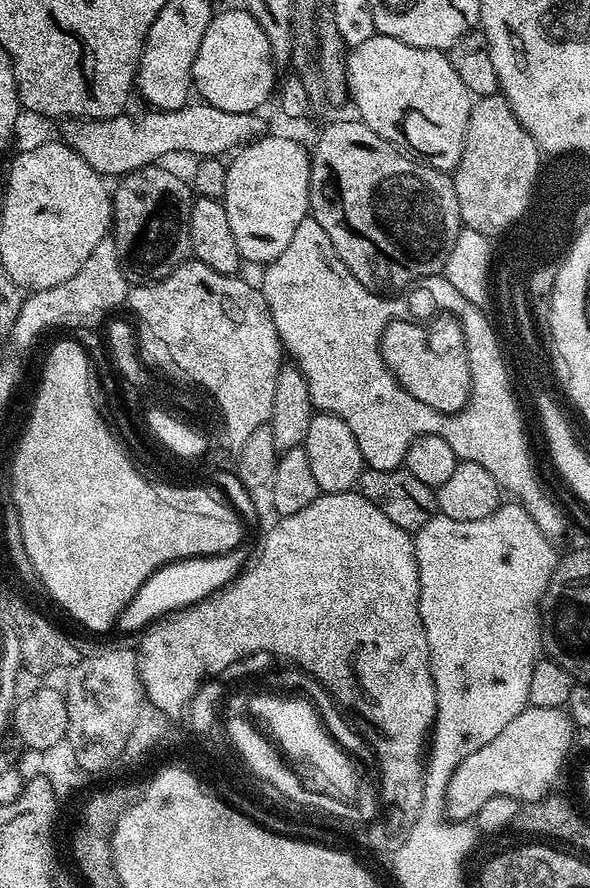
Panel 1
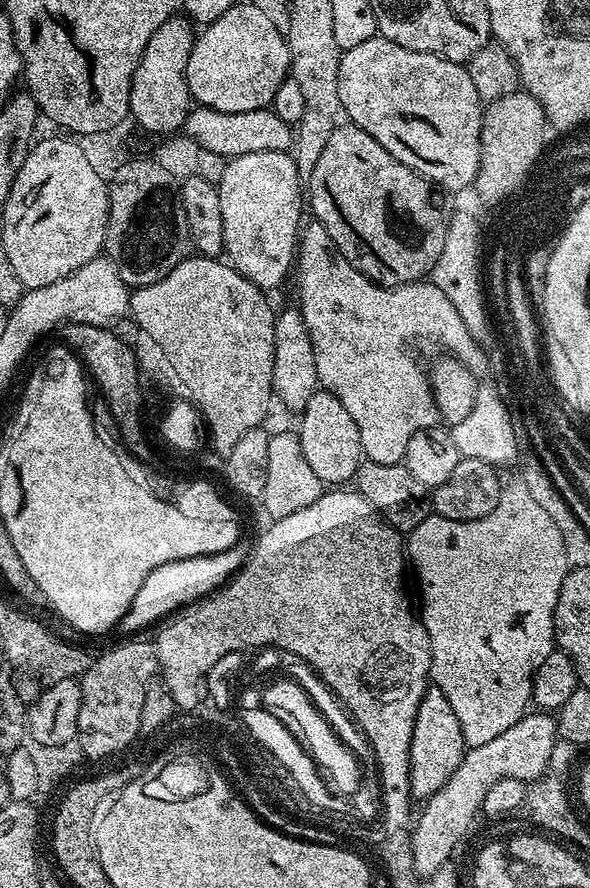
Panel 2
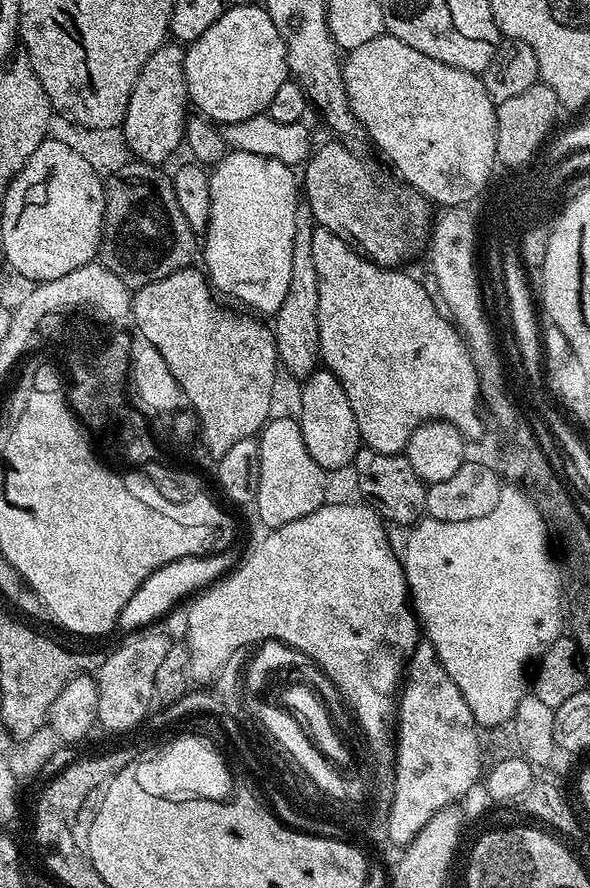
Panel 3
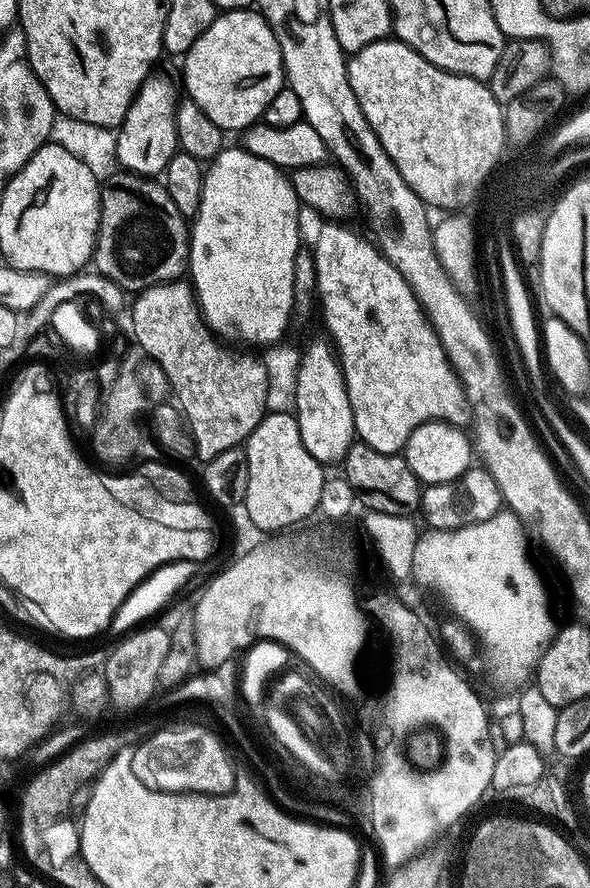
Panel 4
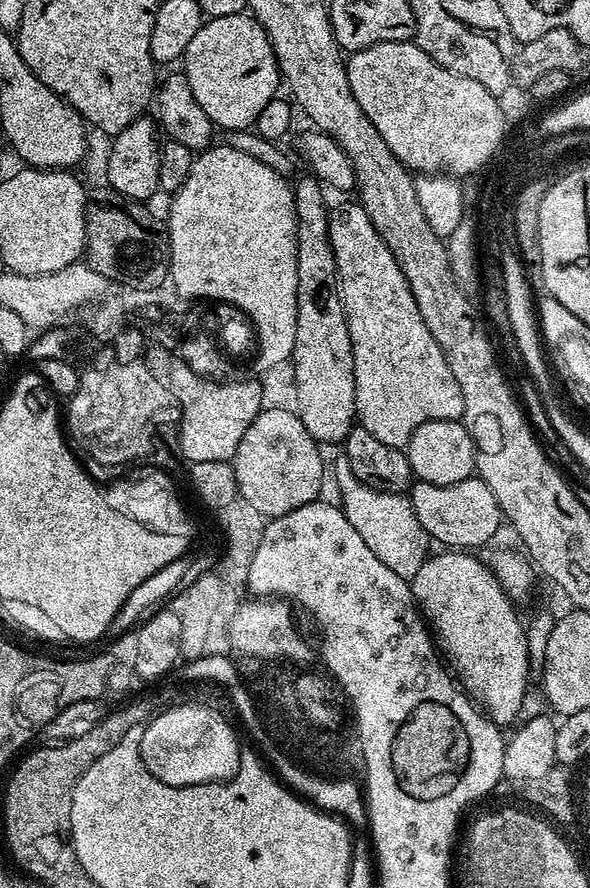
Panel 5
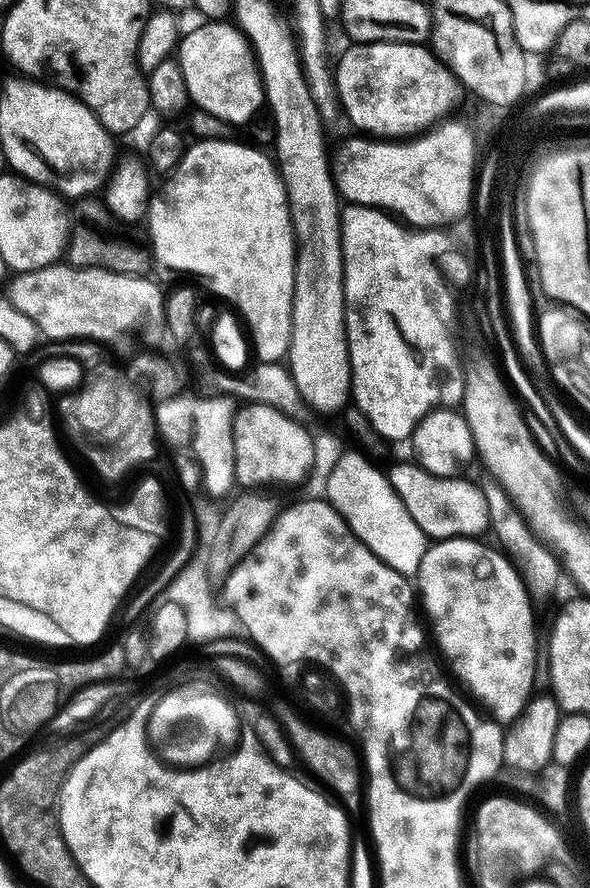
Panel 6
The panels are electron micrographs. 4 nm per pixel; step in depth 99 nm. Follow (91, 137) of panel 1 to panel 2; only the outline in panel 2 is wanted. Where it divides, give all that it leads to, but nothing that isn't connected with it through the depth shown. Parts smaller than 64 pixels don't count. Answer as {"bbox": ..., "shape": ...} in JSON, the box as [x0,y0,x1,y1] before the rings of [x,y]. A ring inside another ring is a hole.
{"bbox":[186,106,294,158],"shape":[[[196,106],[189,111],[186,134],[202,149],[222,154],[225,158],[241,156],[242,154],[262,154],[263,152],[291,153],[294,128],[293,125],[282,122],[271,107],[258,110],[242,110],[242,114],[219,112],[213,108]]]}

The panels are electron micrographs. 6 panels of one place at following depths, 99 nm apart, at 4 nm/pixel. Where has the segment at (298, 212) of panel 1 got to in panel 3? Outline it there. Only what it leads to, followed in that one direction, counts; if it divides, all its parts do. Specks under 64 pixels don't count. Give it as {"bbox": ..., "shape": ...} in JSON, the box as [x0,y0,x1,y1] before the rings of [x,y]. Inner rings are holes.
{"bbox":[202,151,298,314],"shape":[[[229,151],[224,157],[221,164],[215,165],[210,172],[210,222],[208,223],[207,232],[202,236],[202,256],[204,252],[203,271],[208,277],[209,284],[221,297],[229,296],[232,300],[237,300],[240,304],[245,304],[248,308],[253,308],[253,313],[264,314],[260,312],[268,312],[274,314],[282,306],[283,299],[286,298],[287,290],[290,283],[290,260],[293,253],[294,245],[294,214],[296,203],[298,201],[298,176],[296,176],[291,167],[282,162],[278,162],[274,158],[262,158],[258,154],[246,154],[245,152]]]}

